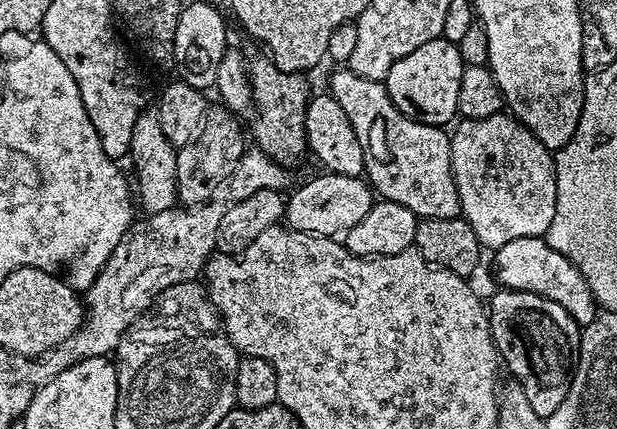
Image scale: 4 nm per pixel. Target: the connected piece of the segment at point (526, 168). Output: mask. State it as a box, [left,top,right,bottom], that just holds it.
[450,112,556,248]

